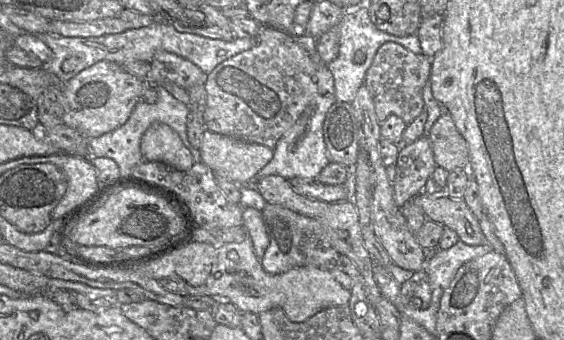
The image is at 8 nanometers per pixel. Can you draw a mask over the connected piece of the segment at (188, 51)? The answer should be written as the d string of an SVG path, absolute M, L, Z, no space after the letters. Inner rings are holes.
M164 21L156 22L148 27L101 37L58 37L47 33L38 36L53 52L53 58L50 62L43 64L43 67L57 76L63 84L100 61L113 62L119 65L132 61L150 63L157 51L174 53L187 59L208 76L220 63L256 45L256 38L235 38L233 41L226 42L200 35L181 33L172 24ZM72 57L81 59L81 61L72 71L65 73L62 66L66 60Z

